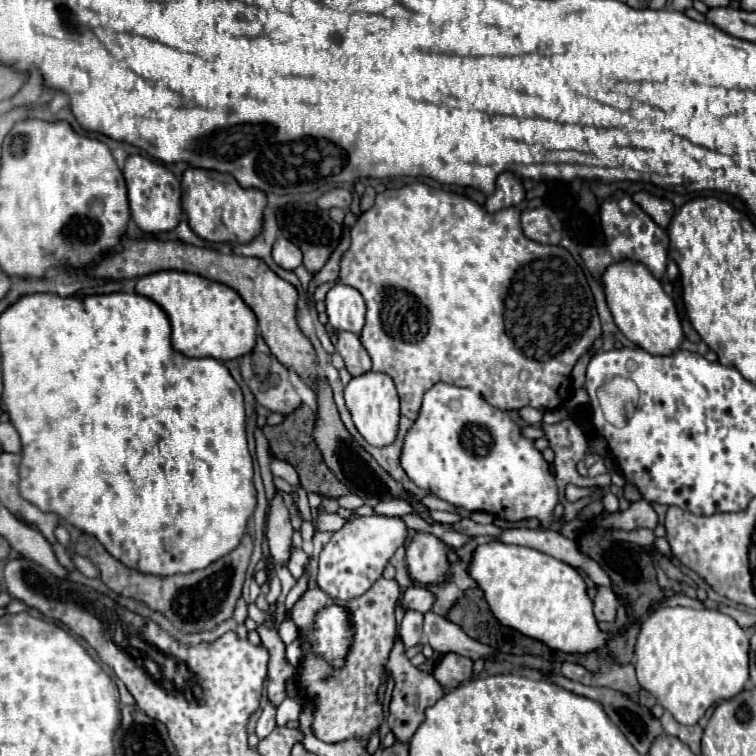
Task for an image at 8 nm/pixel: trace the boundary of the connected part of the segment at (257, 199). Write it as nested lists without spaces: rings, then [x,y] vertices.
[[[188,168],[182,176],[182,208],[190,228],[208,242],[248,244],[262,232],[266,194],[256,188],[242,188],[230,174]]]

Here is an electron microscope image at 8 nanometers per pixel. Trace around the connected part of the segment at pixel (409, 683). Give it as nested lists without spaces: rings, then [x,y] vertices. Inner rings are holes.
[[[396,638],[396,644],[390,652],[388,670],[392,672],[392,676],[396,680],[396,686],[394,686],[394,692],[392,692],[392,702],[390,702],[390,708],[388,708],[388,712],[390,712],[388,714],[388,726],[394,732],[398,742],[408,744],[410,738],[414,736],[414,732],[418,730],[418,726],[424,720],[424,710],[430,708],[432,704],[436,704],[444,696],[444,688],[440,686],[440,682],[430,672],[424,672],[424,670],[410,664],[400,638]]]

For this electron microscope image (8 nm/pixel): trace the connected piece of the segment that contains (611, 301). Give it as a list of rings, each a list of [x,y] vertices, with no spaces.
[[[628,258],[612,262],[602,274],[602,286],[614,322],[630,342],[634,342],[650,354],[660,356],[678,350],[684,336],[676,314],[676,306],[672,298],[662,290],[662,284],[650,274],[650,270],[644,264]]]

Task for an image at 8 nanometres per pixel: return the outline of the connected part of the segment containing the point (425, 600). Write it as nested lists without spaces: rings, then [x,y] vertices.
[[[410,586],[398,604],[404,610],[416,610],[416,612],[424,614],[432,608],[432,602],[434,602],[434,598],[432,598],[430,590],[422,588],[422,586]]]

